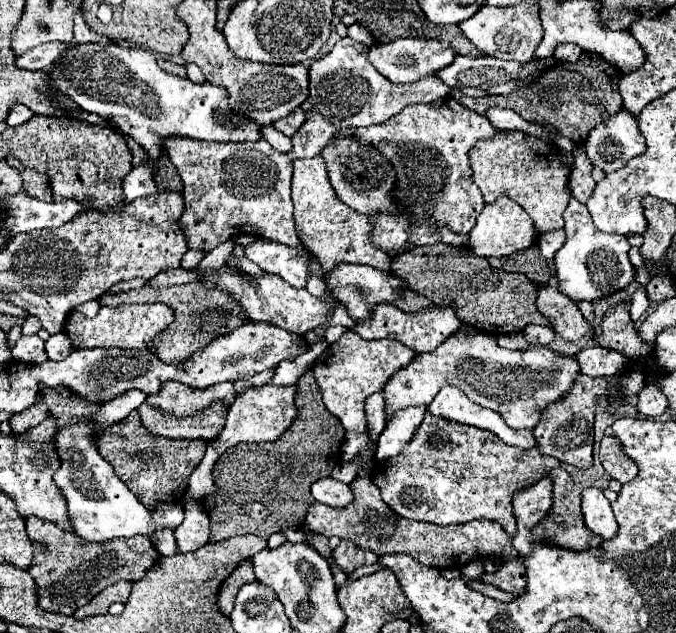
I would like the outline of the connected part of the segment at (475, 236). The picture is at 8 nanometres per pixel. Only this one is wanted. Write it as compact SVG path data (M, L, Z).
M506 194L498 196L496 202L486 204L482 214L476 220L476 226L470 230L470 248L474 254L490 258L490 256L508 256L512 252L530 248L538 240L538 230L534 226L534 220L526 214L526 210L508 198Z

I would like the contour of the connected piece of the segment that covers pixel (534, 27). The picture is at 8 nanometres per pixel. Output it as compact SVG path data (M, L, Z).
M520 2L516 6L508 8L496 8L496 6L482 6L474 18L468 18L460 24L466 38L484 54L496 56L502 60L516 60L516 62L530 62L534 58L534 50L540 44L544 30L538 18L538 6Z

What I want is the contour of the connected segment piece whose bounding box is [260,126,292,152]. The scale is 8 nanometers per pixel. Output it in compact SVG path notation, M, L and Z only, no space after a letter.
M262 126L260 128L262 130L262 138L272 146L272 148L276 148L276 150L280 150L280 152L288 152L290 150L290 138L288 136L284 136L282 132L278 132L274 126Z

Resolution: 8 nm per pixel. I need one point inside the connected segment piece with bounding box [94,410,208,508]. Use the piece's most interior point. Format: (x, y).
(154, 468)

